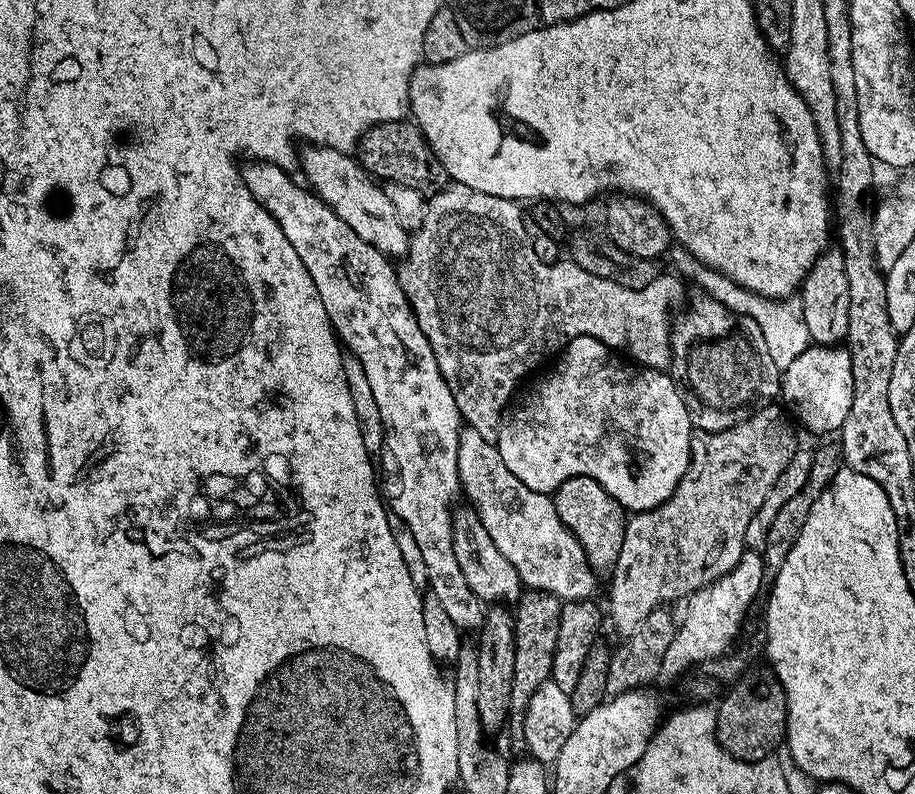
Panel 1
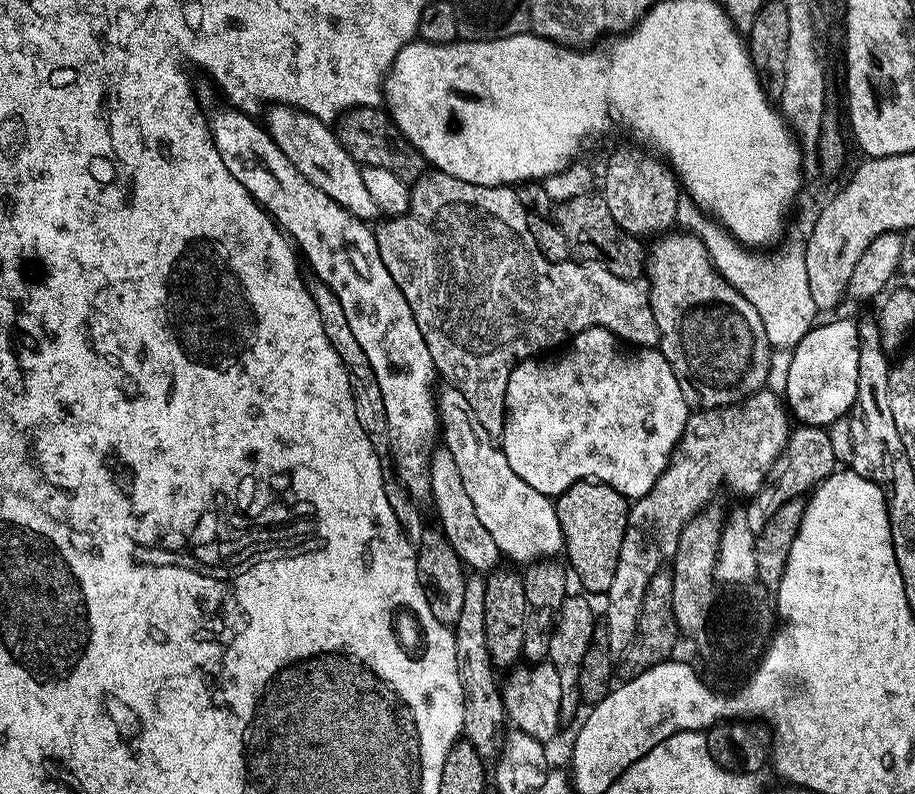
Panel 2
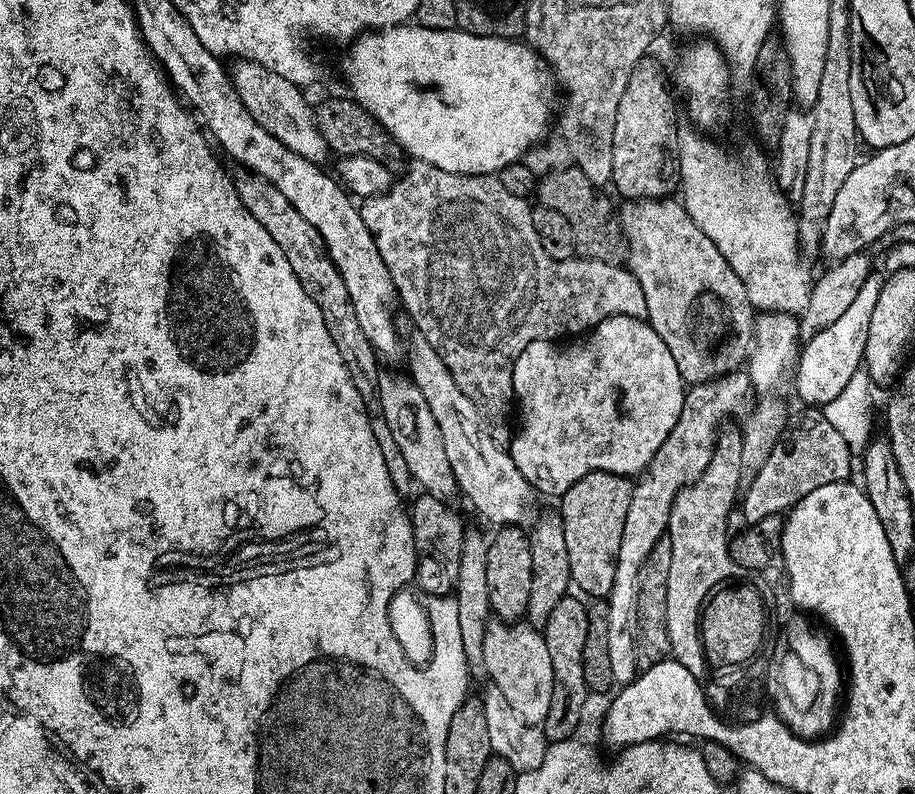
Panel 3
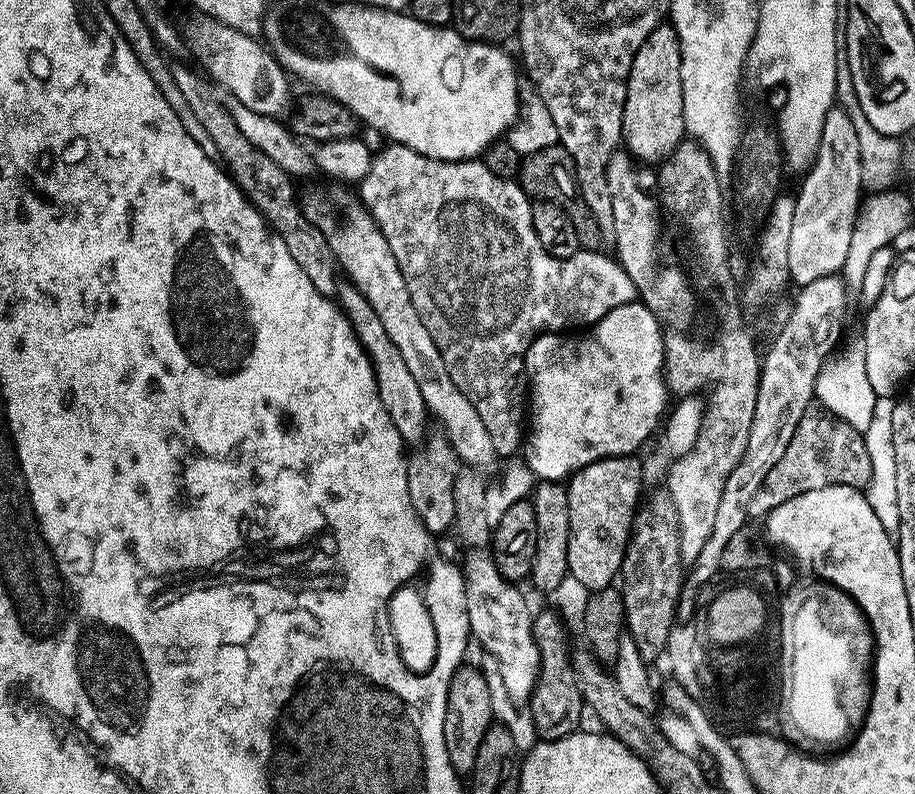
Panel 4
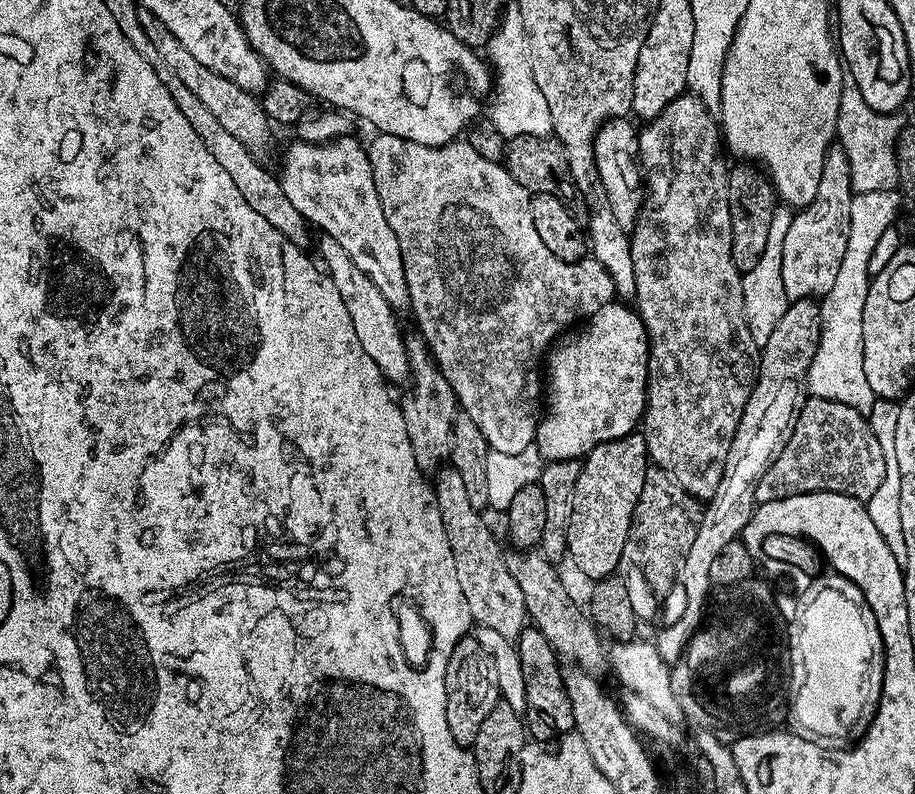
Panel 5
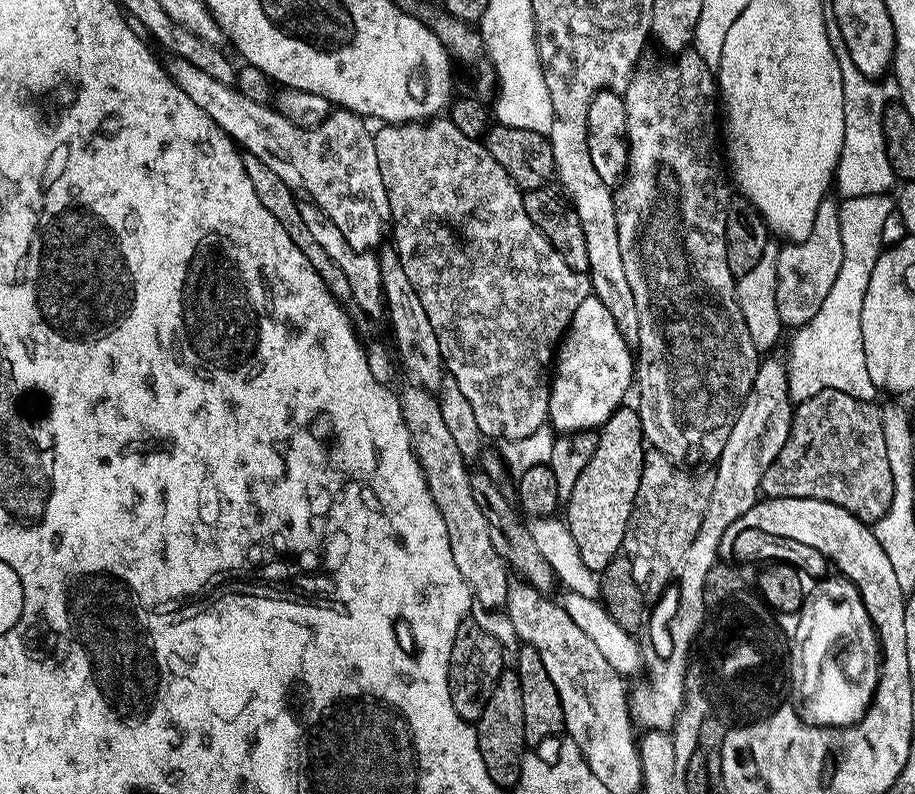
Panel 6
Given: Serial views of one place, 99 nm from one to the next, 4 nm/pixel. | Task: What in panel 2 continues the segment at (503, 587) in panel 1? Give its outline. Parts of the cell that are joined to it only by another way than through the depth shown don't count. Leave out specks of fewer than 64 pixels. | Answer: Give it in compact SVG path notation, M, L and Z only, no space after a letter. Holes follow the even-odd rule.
M437 447L432 453L432 461L428 463L428 473L432 491L430 504L436 507L436 512L440 515L439 531L444 533L450 546L454 546L465 569L476 574L487 574L493 571L501 563L502 553L498 550L498 546L494 546L494 538L490 538L486 526L482 526L478 513L474 511L474 502L470 502L466 494L466 486L462 486L462 477L458 475L454 454L450 454L450 450L446 447Z

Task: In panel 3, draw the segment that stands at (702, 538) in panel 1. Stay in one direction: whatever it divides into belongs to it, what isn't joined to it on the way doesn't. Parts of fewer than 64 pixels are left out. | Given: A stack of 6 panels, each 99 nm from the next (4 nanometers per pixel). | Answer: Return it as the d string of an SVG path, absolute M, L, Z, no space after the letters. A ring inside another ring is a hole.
M744 370L731 372L729 376L719 376L717 380L711 380L705 384L691 385L684 393L682 410L678 422L674 422L674 430L670 430L666 442L662 442L662 446L658 448L658 454L654 454L652 463L644 469L642 475L635 481L630 498L630 510L626 510L626 526L622 530L622 546L618 546L614 586L606 598L610 606L610 674L617 685L629 684L638 675L636 666L636 599L638 598L640 568L657 544L665 539L674 498L678 498L680 491L695 482L706 470L706 466L710 466L710 460L716 450L718 433L725 423L723 420L727 416L734 415L747 402L748 396L751 397L752 395L751 378Z

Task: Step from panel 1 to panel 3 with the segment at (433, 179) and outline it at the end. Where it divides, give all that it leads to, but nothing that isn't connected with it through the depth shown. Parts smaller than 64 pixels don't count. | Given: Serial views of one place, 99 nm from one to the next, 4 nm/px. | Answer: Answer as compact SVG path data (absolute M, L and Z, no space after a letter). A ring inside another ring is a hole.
M332 96L318 104L315 109L317 129L320 130L329 151L337 157L370 157L394 174L402 172L407 167L408 156L401 144L368 110L356 103L355 99L344 96Z

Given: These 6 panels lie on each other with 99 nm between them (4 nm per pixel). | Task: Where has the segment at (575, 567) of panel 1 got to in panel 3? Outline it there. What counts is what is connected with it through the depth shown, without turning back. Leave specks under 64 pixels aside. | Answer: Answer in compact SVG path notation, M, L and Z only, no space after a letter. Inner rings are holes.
M413 331L412 337L406 340L406 356L408 352L407 373L412 377L414 386L422 390L422 398L434 413L438 422L438 430L442 430L442 443L446 446L446 455L450 461L450 470L454 470L454 478L459 495L465 496L492 526L520 526L528 515L531 517L532 496L534 489L522 478L518 466L514 466L511 455L505 449L496 447L490 438L480 411L458 390L458 382L454 382L454 374L446 370L446 362L438 358L434 346L426 342L422 333Z

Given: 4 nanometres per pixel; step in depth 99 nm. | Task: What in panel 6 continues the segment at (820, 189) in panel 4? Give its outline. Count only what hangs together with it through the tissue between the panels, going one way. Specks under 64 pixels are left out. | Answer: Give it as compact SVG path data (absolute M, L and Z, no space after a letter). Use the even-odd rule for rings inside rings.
M827 196L818 206L818 214L815 215L814 226L808 238L802 242L787 243L780 249L777 264L777 286L776 286L776 307L778 316L783 327L795 330L810 322L822 308L826 295L830 294L830 289L834 286L834 281L838 278L838 272L842 266L842 232L840 220L839 201L835 197Z

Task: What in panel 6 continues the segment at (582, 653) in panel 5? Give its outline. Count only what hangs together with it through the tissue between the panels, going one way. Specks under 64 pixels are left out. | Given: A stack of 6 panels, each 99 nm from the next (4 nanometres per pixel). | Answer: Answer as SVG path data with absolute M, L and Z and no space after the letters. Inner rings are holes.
M473 471L470 478L470 491L473 492L474 499L478 501L478 506L482 509L482 514L486 518L486 526L490 526L490 542L493 544L494 550L498 550L504 563L515 575L516 572L520 575L517 577L533 584L542 593L551 593L553 591L551 588L557 587L558 581L550 562L546 562L546 558L542 558L542 550L538 550L538 546L534 543L525 517L518 511L517 505L513 501L512 505L504 497L503 490L492 480L494 480L494 476L491 472Z

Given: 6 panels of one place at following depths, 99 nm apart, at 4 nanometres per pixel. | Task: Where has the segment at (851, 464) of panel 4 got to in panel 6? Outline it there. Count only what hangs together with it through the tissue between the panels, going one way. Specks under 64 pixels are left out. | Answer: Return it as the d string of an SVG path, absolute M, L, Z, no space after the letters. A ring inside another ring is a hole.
M822 390L809 400L795 405L790 426L790 438L782 446L782 457L788 460L788 488L776 488L778 498L814 498L834 502L859 520L875 522L890 510L894 498L892 459L886 452L886 434L882 426L880 408L870 400L855 400L842 390Z

